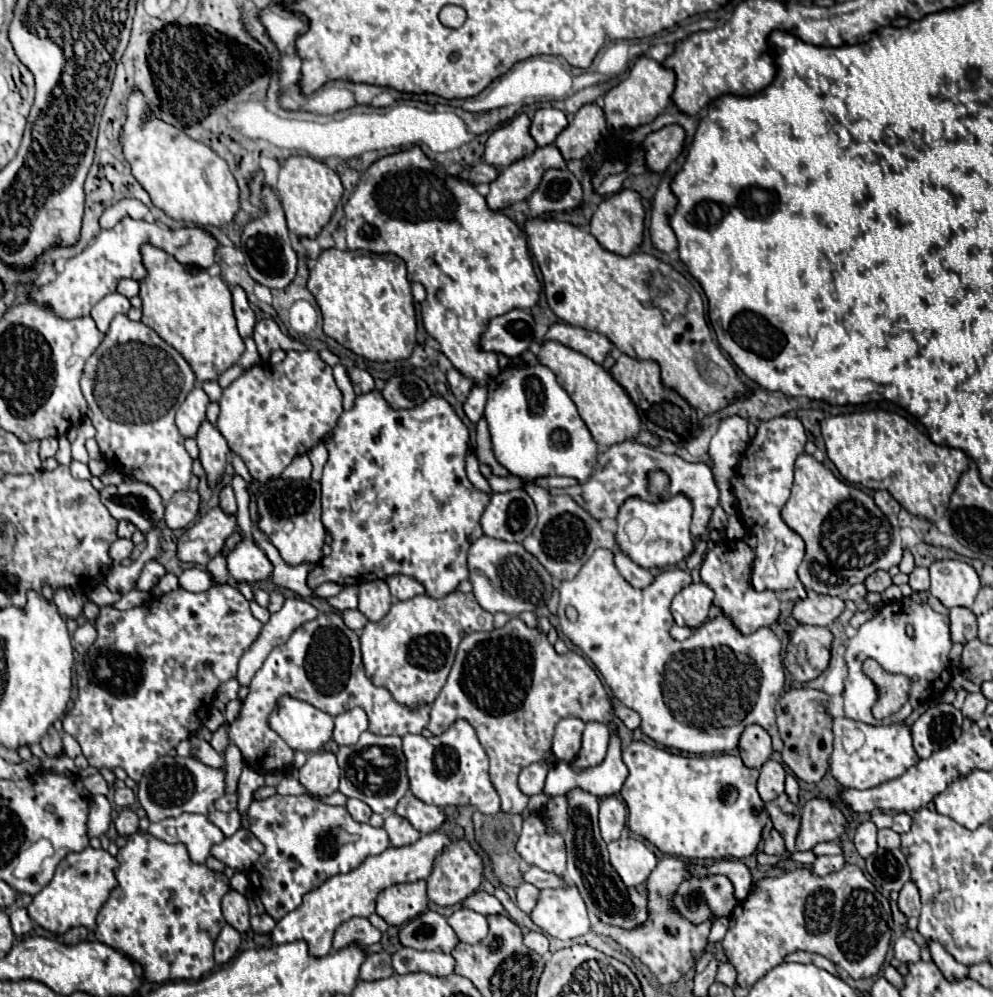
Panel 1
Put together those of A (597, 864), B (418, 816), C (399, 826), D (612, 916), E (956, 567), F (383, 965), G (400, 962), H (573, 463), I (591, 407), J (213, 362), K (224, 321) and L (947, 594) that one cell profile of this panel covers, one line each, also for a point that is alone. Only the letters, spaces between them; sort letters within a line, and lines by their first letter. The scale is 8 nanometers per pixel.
A D
B
C
E L
F
G
H
I
J K

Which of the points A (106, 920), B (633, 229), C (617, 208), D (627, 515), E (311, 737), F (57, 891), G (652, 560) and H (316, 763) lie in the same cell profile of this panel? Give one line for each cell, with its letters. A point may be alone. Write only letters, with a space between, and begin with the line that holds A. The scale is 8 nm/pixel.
A
B C
D G
E
F
H

